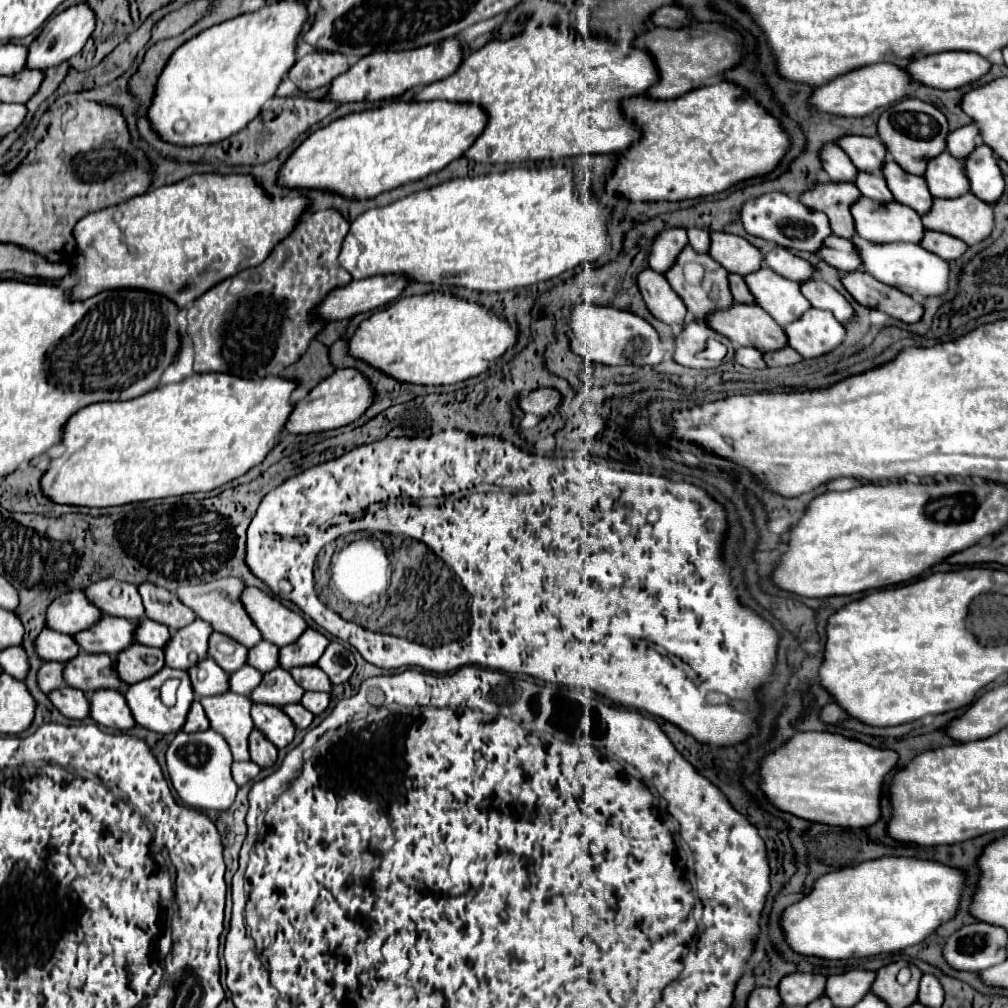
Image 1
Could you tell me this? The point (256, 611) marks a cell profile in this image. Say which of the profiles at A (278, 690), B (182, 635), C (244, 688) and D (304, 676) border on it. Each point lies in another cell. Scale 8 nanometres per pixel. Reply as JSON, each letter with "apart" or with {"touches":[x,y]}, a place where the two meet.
{"A":"apart","B":"apart","C":"apart","D":"apart"}

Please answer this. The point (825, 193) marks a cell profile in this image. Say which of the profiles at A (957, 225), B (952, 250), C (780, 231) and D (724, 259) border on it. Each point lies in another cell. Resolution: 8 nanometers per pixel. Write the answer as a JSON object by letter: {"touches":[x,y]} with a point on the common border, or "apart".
{"A":"apart","B":"apart","C":{"touches":[805,205]},"D":"apart"}

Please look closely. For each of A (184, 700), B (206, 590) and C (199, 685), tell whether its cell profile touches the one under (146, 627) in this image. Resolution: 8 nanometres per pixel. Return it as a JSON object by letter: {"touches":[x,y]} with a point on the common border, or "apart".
{"A":"apart","B":"apart","C":"apart"}

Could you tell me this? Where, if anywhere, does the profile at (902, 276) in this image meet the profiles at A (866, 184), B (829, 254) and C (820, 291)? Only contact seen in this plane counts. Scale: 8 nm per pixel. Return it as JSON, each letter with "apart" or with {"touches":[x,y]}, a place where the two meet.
{"A":"apart","B":{"touches":[857,253]},"C":"apart"}

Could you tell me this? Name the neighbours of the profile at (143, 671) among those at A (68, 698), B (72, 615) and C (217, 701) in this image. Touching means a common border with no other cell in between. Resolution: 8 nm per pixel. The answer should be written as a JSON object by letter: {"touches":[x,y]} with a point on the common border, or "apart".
{"A":"apart","B":"apart","C":"apart"}

